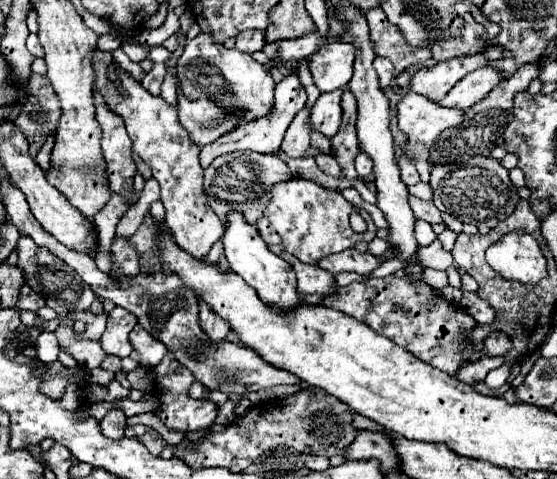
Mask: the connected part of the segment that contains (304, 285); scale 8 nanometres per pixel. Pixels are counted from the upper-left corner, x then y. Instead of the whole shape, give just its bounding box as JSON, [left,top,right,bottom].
[280,253,336,295]

